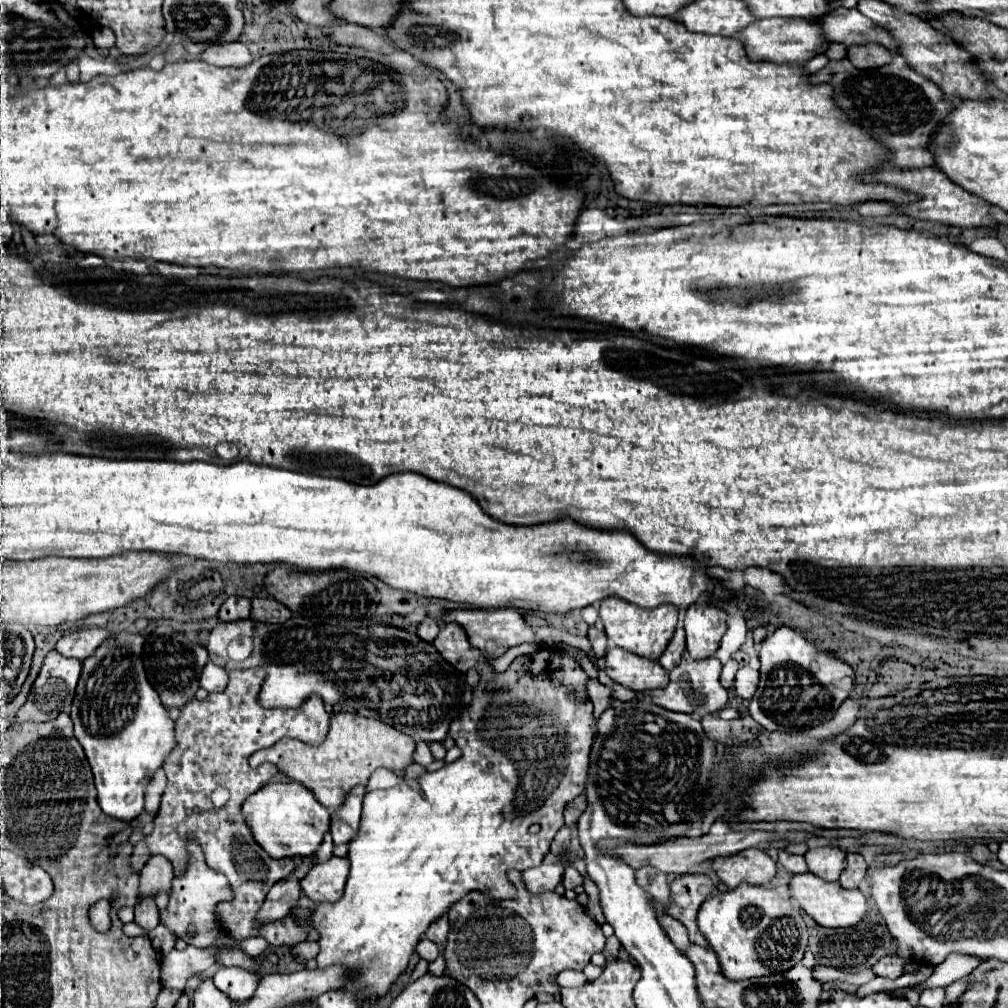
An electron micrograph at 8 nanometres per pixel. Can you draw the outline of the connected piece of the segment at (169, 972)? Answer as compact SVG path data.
M186 946L184 950L172 950L162 958L162 984L164 988L184 988L186 980L198 972L208 970L214 964L216 948Z

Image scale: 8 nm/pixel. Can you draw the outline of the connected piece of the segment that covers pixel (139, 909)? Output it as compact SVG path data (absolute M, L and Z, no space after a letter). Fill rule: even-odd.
M144 896L136 906L134 906L134 920L136 924L152 930L158 926L158 906L154 902L154 896Z

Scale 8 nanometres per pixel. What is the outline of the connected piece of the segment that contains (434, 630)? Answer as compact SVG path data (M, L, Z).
M426 618L426 620L422 620L420 622L420 626L418 626L418 630L416 630L416 634L422 638L422 640L426 640L426 642L432 642L436 636L438 636L438 624L436 624L436 620L432 620L432 618Z

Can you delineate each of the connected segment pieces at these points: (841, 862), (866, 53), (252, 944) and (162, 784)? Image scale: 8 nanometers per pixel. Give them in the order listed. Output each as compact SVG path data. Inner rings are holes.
M818 846L806 852L808 870L828 882L840 878L840 872L846 868L846 852L838 846Z
M858 44L848 48L848 60L860 70L872 70L890 64L892 52L880 44Z
M262 936L248 938L248 940L238 942L238 948L242 948L244 952L248 952L250 956L262 956L266 952L266 948L268 948L268 942Z
M162 768L156 770L156 776L152 776L144 796L146 796L146 812L156 812L158 806L160 806L160 798L162 798L162 792L166 788L166 774Z

